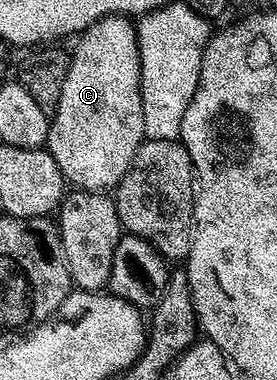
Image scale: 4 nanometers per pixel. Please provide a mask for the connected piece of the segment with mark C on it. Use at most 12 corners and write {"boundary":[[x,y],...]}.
{"boundary":[[136,26],[70,52],[46,150],[107,193],[146,139]]}

